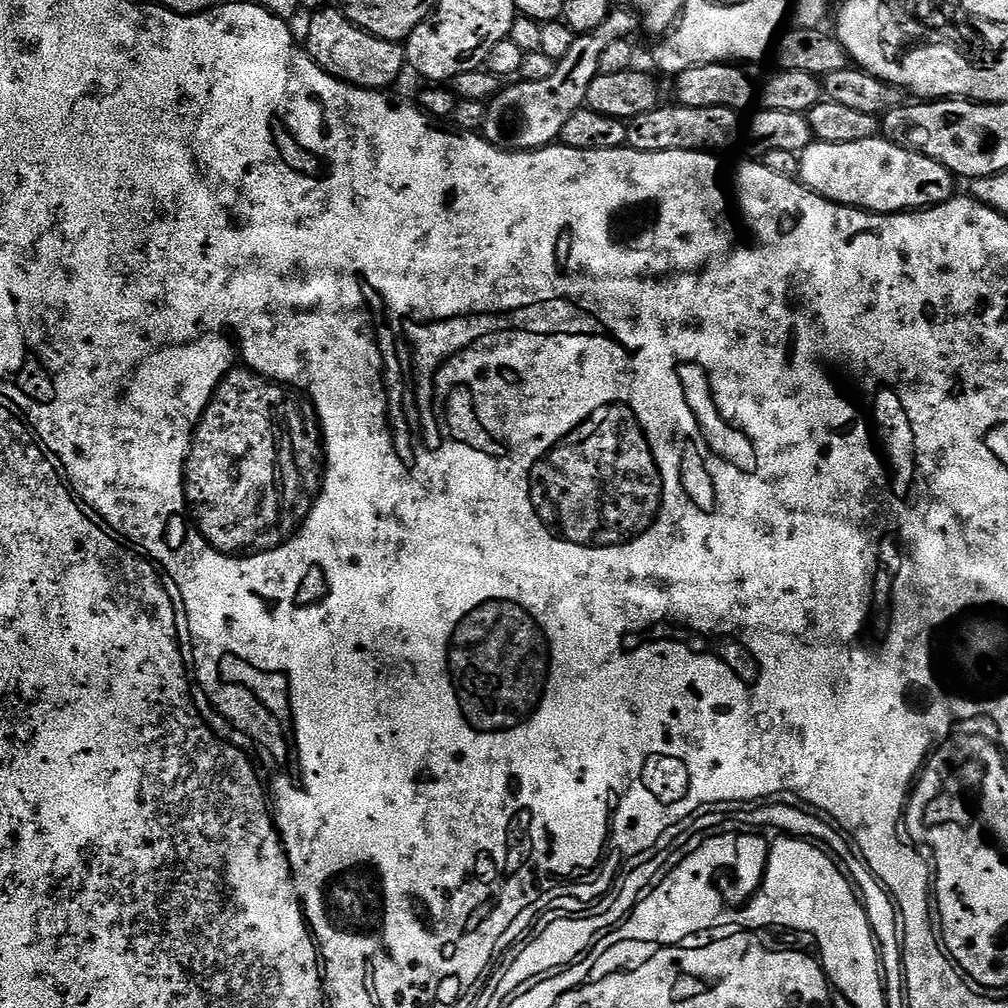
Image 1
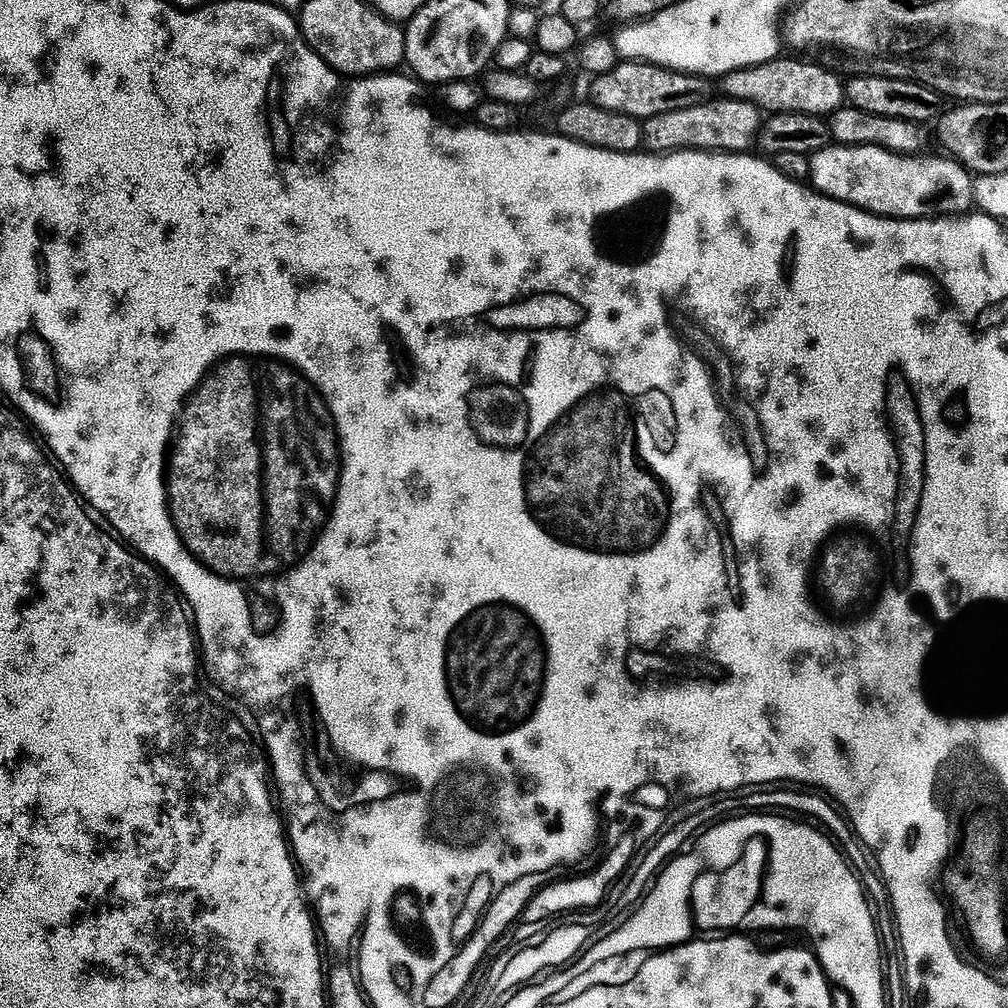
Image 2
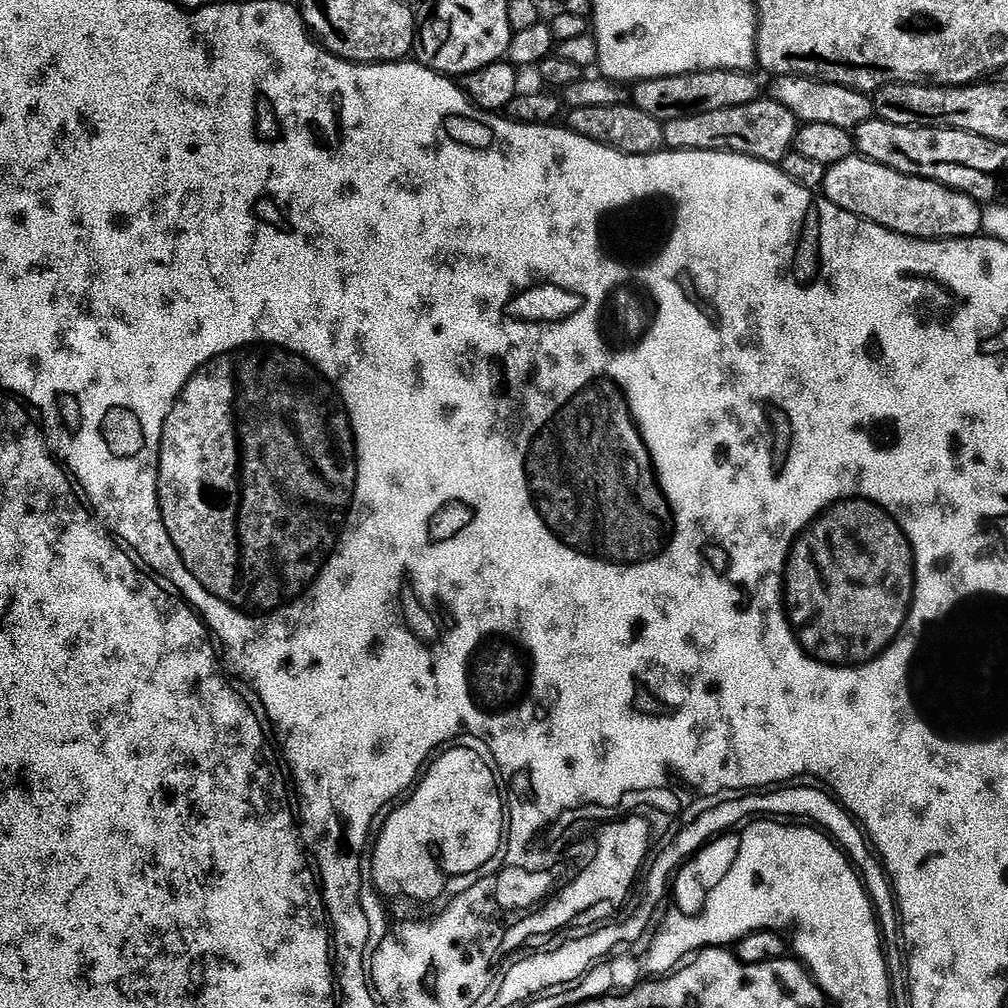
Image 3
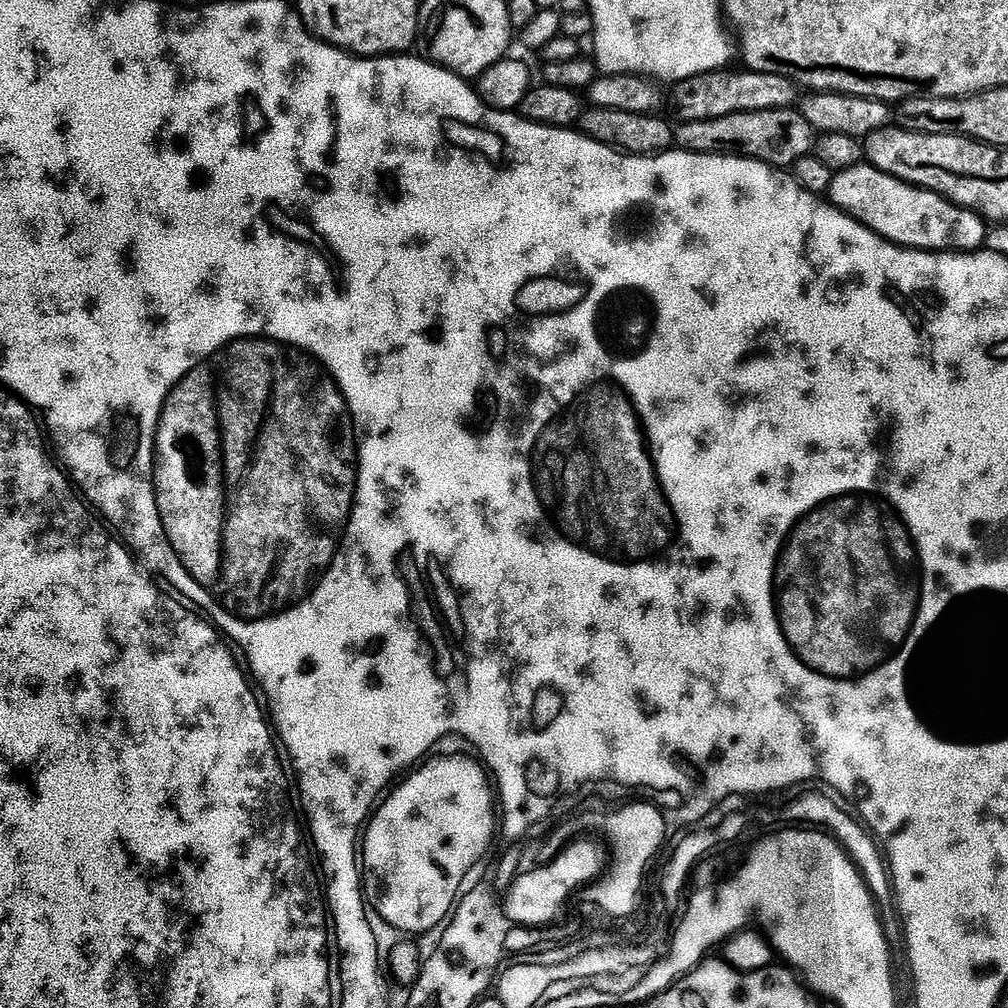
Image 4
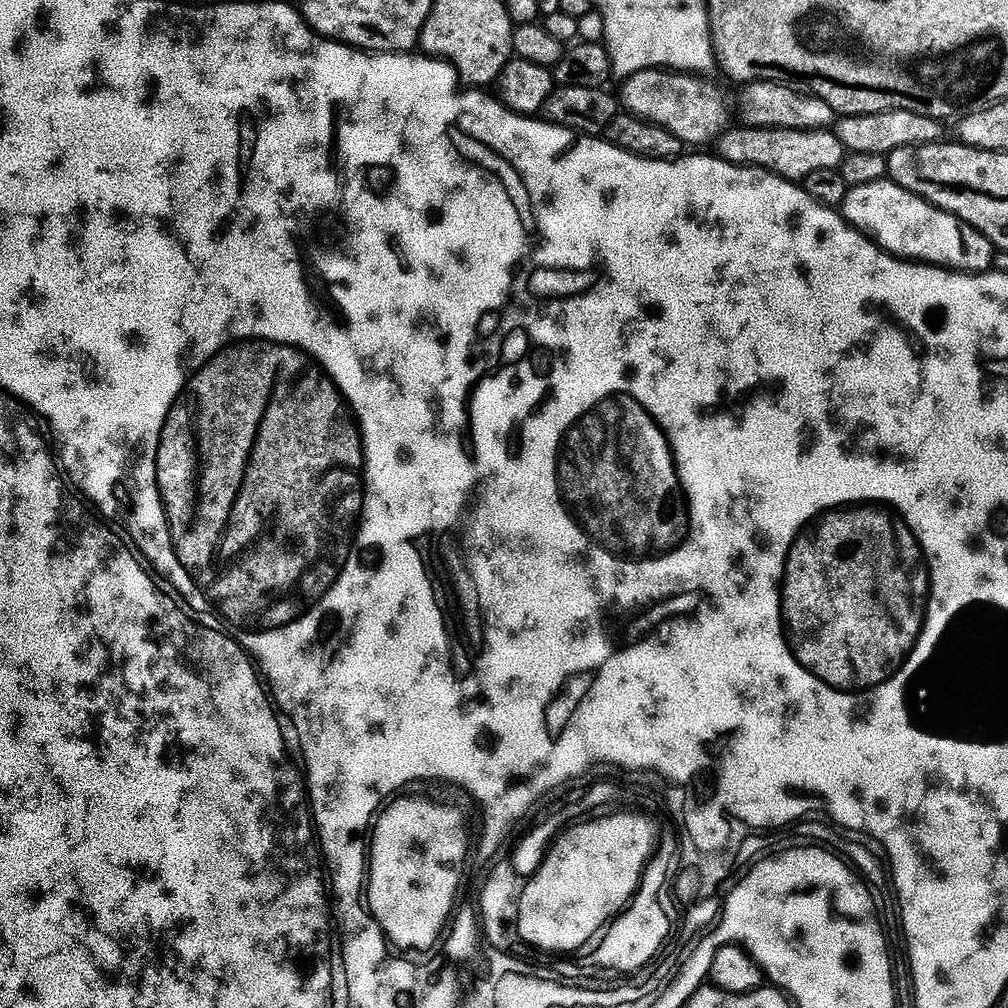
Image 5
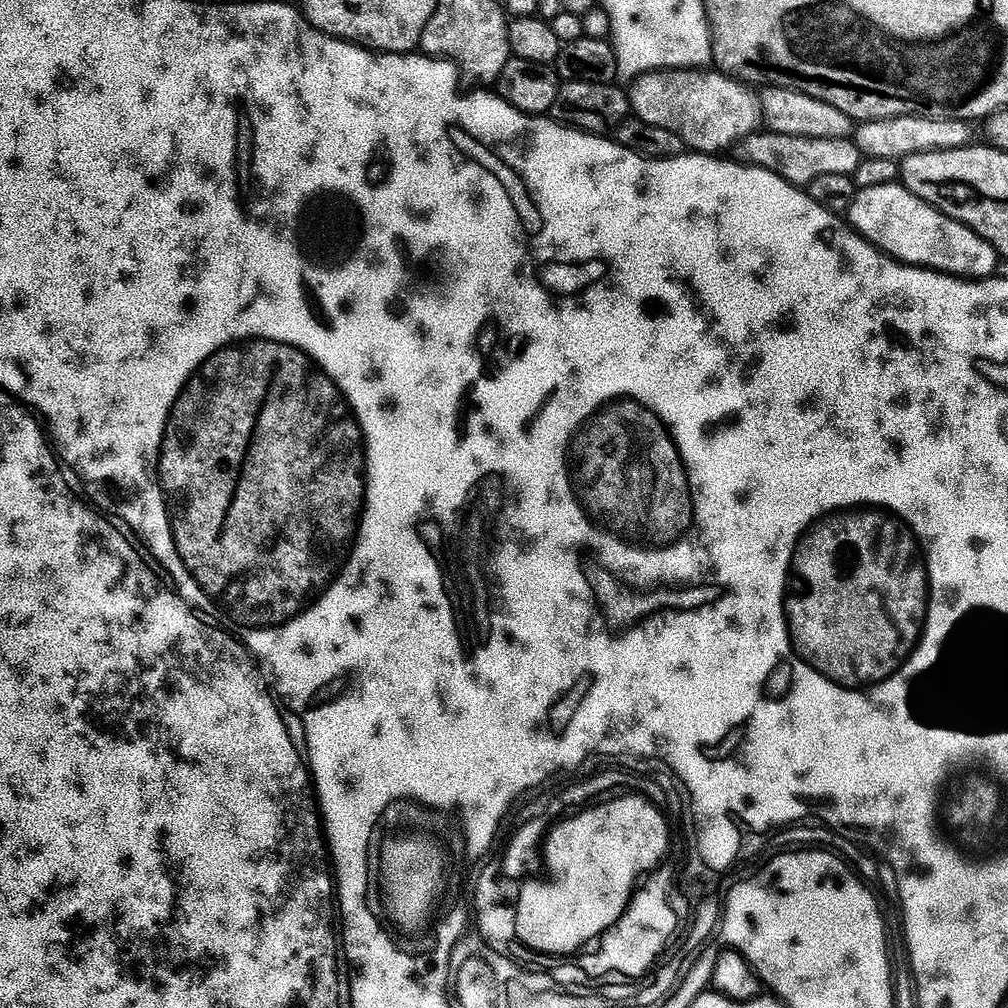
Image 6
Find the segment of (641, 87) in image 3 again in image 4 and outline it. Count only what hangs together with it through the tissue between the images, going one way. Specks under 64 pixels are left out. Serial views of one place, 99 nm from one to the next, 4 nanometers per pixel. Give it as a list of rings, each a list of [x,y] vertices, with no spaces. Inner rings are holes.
[[[721,70],[718,72],[707,72],[706,74],[702,74],[701,76],[691,76],[688,80],[681,80],[679,83],[675,85],[676,88],[676,104],[678,107],[680,107],[680,114],[682,117],[680,117],[683,121],[690,121],[690,120],[709,120],[710,118],[726,118],[727,115],[734,115],[734,114],[742,114],[743,112],[761,112],[762,110],[778,110],[779,108],[789,108],[789,109],[795,109],[798,104],[798,98],[796,102],[796,92],[798,93],[798,86],[796,83],[794,83],[793,80],[787,80],[784,76],[779,76],[778,74],[762,74],[761,72],[750,72],[747,70],[739,70],[740,72],[732,72],[733,70]]]

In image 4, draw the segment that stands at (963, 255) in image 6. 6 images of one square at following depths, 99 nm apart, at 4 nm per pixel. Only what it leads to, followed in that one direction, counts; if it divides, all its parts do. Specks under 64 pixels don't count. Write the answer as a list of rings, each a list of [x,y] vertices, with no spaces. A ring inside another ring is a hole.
[[[867,162],[835,173],[827,195],[840,211],[893,244],[917,250],[947,250],[952,254],[972,254],[985,247],[985,221],[972,209],[945,200],[939,192],[904,184]]]

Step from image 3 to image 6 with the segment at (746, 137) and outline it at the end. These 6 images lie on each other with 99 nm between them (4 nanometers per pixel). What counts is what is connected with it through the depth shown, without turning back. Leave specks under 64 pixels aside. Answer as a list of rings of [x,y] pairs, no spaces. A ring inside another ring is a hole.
[[[761,131],[748,137],[745,143],[743,159],[749,165],[765,168],[778,178],[782,178],[793,186],[807,186],[814,178],[823,178],[826,174],[846,174],[855,177],[862,165],[862,157],[858,146],[851,139],[819,140],[818,138],[802,138],[781,132]]]

